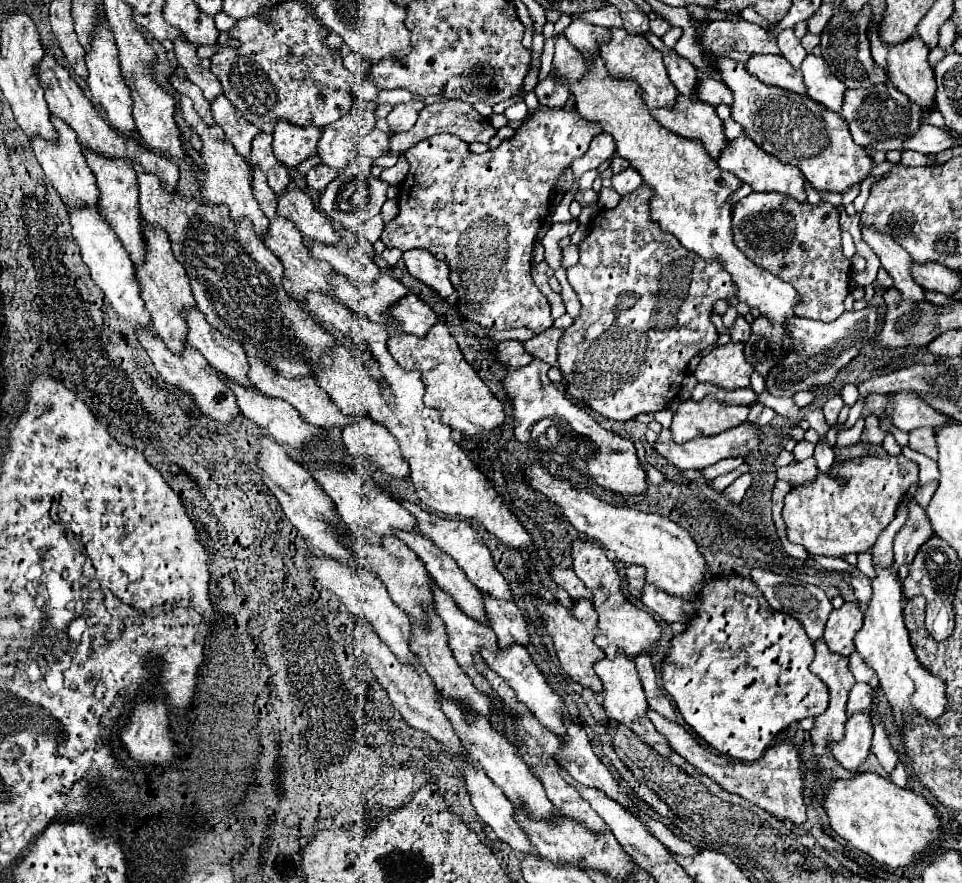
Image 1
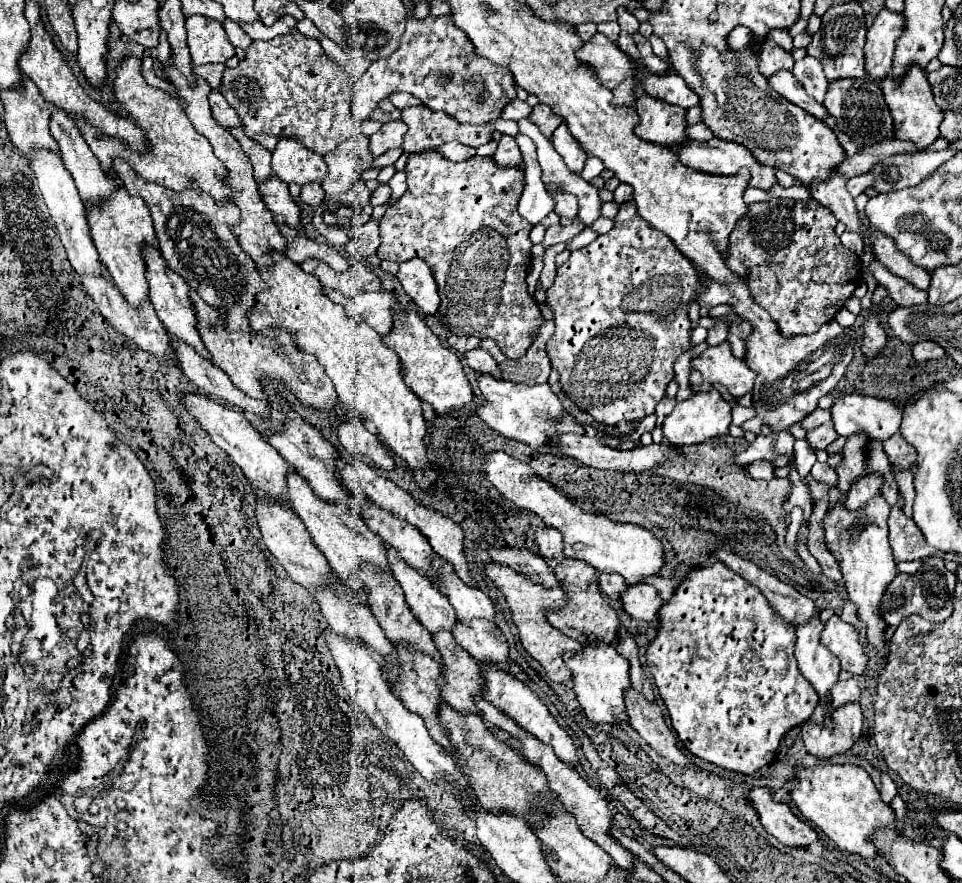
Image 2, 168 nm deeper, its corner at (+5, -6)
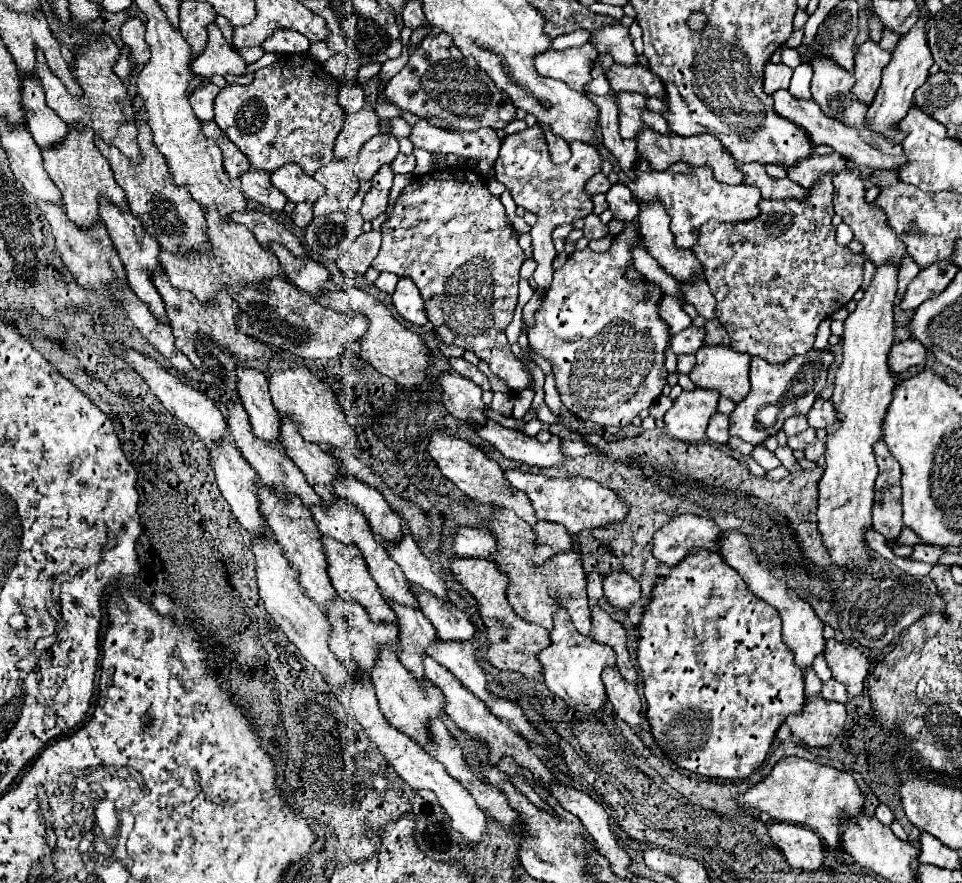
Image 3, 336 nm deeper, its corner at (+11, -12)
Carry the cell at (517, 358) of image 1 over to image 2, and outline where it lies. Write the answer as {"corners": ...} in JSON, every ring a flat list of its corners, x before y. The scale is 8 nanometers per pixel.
{"corners":[[475,348,475,350,469,350,467,352,467,364,471,370,475,372,487,372,491,374,493,378,501,378,501,370,499,370,499,364,495,362,495,358,483,350,483,348]]}

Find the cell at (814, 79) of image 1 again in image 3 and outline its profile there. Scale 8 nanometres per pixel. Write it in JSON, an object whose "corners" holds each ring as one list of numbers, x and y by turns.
{"corners":[[801,64,795,68,793,78,791,78,791,86,789,86,789,94,793,98,801,98,801,100,811,100,811,92,809,92,809,84,811,84,811,66,809,64]]}

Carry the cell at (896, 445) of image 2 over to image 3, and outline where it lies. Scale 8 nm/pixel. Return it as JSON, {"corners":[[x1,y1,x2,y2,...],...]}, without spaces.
{"corners":[[877,440,873,446,875,462,879,474,875,480,875,498,873,498,873,528,881,532,887,540,893,540,903,530,901,518,901,488,899,488,899,462,887,452,883,440]]}

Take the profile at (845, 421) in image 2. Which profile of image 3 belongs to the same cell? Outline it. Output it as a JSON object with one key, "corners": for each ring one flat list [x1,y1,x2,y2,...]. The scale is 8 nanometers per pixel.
{"corners":[[817,398,807,414,807,420,809,420,809,426,811,428,827,428,827,424,833,424,835,422,835,410,833,410,833,404,829,400,823,400,823,398]]}

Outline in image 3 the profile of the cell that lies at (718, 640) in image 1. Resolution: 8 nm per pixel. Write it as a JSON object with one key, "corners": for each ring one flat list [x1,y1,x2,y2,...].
{"corners":[[707,548,695,550,693,554,685,556,677,566,671,568,671,572,653,588,651,602,645,606,643,618,639,622,639,648,637,648,637,662,643,672,643,694,647,700,647,722,651,726,651,734,657,742,657,746,663,750,663,754,677,764,679,768,685,768,689,772,709,776,709,778,727,778,727,780,743,780,751,776,765,760,769,746,773,742,773,736,777,728,785,722,789,714,799,714,805,704,805,692,803,692,803,672,795,664,793,652,787,648,787,644,781,638,781,618,771,604,759,600,743,582,743,578,717,554]]}

